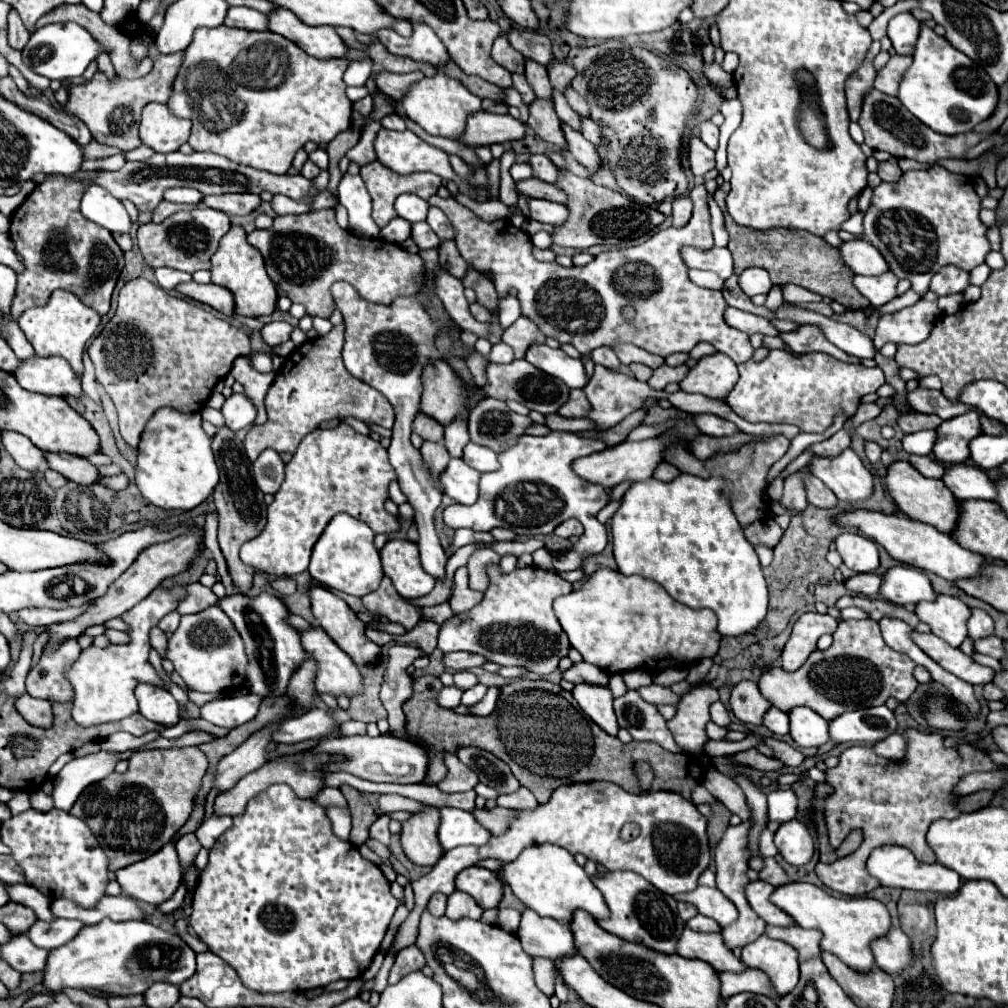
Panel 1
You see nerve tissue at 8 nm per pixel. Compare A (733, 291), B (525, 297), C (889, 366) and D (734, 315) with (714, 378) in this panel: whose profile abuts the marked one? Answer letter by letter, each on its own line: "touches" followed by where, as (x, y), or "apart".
A: apart
B: touches (728, 356)
C: apart
D: apart

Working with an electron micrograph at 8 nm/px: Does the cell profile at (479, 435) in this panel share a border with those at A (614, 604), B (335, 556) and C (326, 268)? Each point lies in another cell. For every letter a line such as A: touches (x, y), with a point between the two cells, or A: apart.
A: apart
B: apart
C: apart

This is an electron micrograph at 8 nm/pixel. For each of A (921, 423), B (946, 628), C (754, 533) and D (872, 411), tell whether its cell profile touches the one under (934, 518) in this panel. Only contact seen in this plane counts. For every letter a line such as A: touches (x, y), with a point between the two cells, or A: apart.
A: apart
B: apart
C: apart
D: apart

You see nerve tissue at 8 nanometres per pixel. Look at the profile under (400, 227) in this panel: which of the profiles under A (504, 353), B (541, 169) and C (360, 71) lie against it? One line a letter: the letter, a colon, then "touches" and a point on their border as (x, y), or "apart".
A: apart
B: apart
C: apart

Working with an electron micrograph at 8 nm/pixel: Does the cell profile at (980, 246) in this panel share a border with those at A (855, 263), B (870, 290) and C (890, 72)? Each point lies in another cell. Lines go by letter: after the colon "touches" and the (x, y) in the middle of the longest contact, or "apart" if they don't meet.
A: touches (880, 253)
B: touches (893, 275)
C: apart

